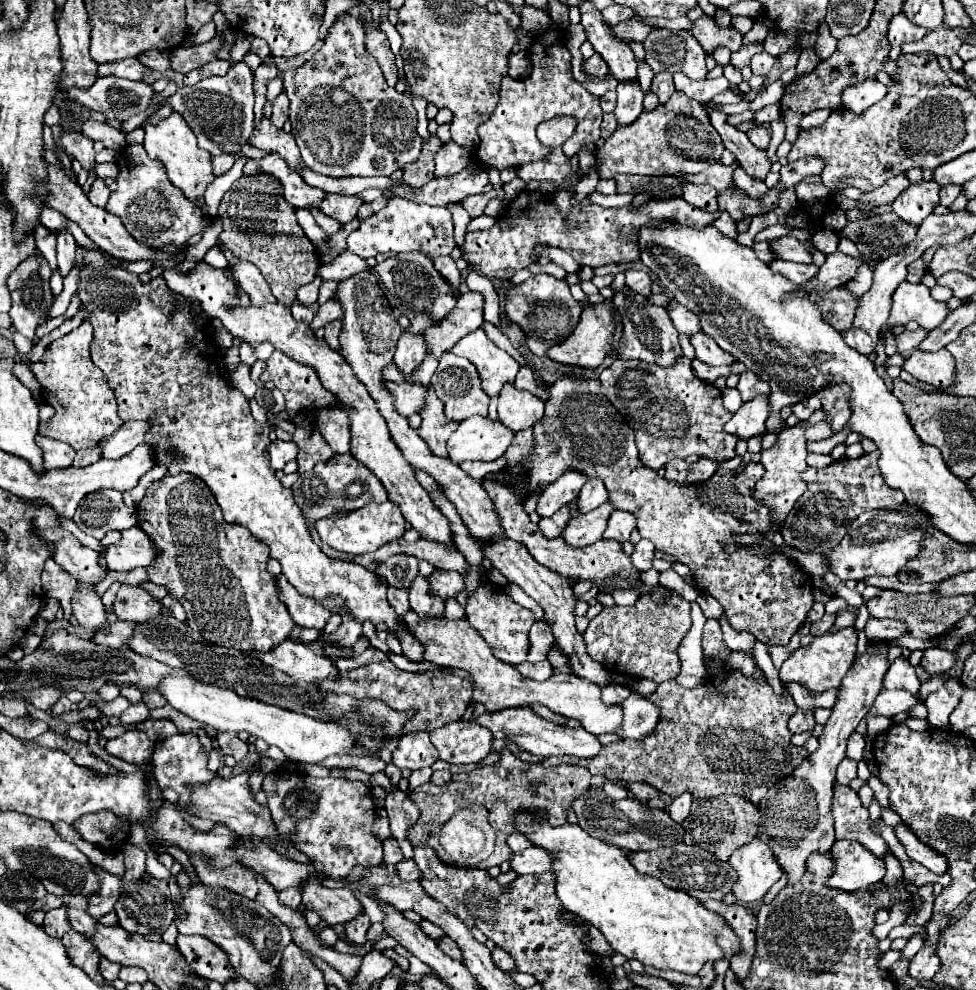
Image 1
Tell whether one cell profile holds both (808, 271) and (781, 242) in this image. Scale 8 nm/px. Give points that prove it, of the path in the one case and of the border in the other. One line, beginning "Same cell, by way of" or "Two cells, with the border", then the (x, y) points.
Two cells, with the border (776, 257), (796, 263), (813, 263)

